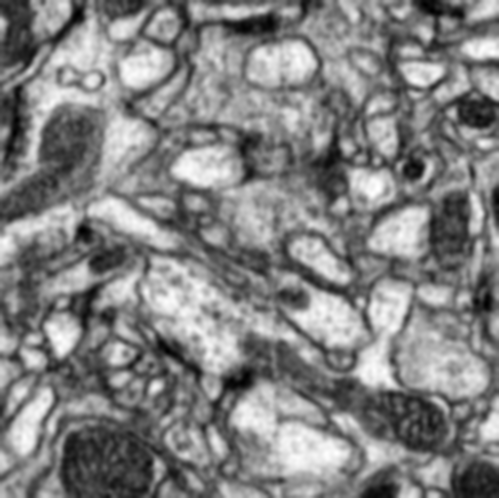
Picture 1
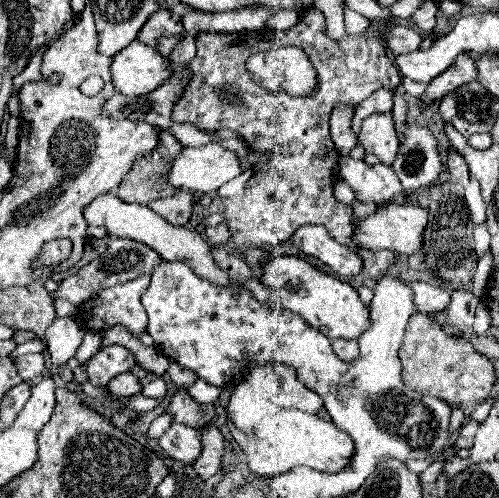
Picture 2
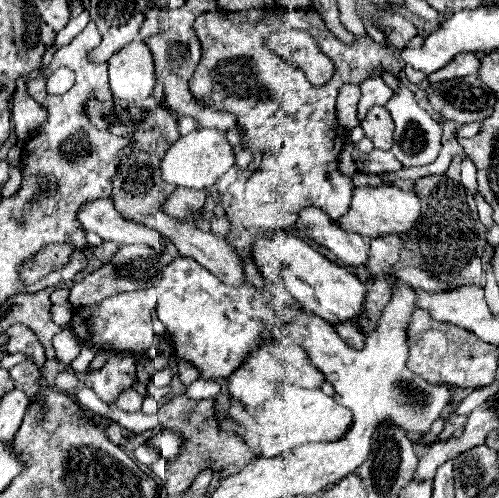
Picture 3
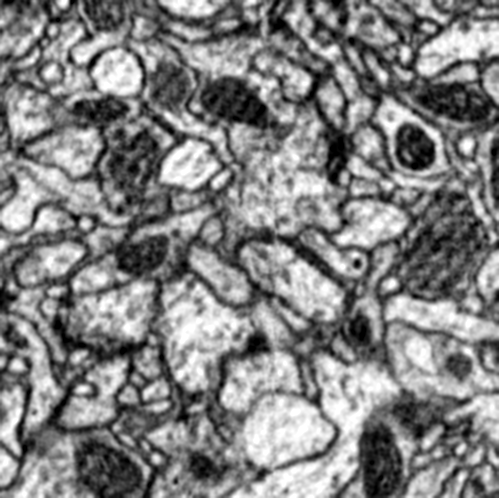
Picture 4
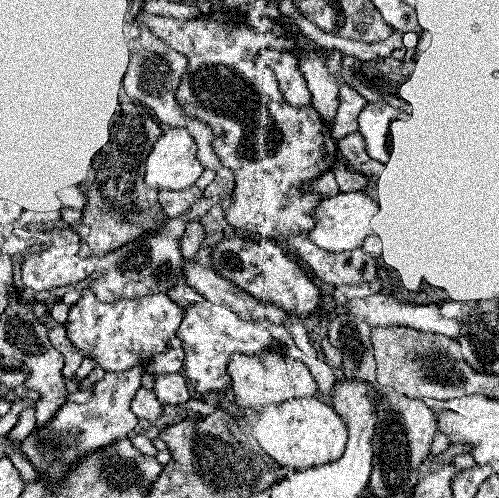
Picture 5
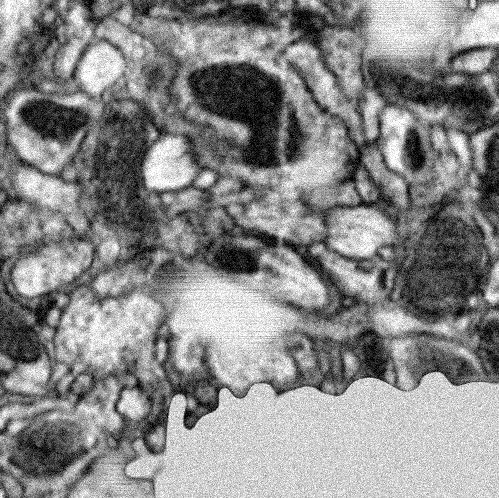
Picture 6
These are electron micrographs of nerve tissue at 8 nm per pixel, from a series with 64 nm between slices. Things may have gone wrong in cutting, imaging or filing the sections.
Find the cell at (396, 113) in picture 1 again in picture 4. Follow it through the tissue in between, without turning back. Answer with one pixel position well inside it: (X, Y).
(368, 144)

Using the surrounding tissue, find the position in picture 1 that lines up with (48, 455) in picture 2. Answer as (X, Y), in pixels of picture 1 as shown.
(50, 449)

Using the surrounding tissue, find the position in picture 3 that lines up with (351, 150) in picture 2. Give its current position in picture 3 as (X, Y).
(353, 132)

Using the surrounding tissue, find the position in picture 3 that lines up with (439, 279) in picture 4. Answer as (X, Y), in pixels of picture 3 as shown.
(452, 272)

